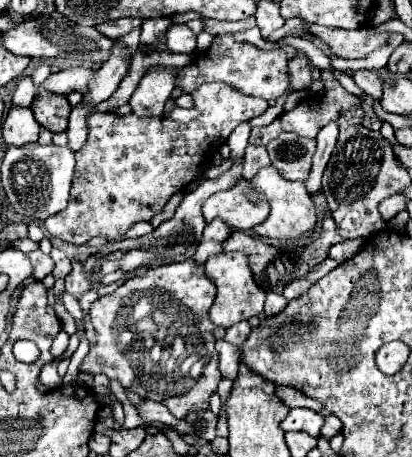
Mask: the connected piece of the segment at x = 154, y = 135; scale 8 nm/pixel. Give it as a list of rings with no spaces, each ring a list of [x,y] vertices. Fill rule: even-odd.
[[[205,82],[197,92],[191,92],[195,108],[201,112],[197,120],[191,120],[189,124],[177,124],[163,116],[137,116],[137,114],[101,114],[93,112],[89,114],[89,136],[81,150],[77,150],[77,170],[73,176],[71,186],[71,198],[65,210],[57,212],[57,216],[49,216],[45,220],[45,228],[51,236],[61,238],[71,244],[87,244],[95,236],[103,236],[107,240],[119,240],[123,232],[127,232],[135,222],[151,220],[157,212],[163,210],[163,206],[169,202],[169,198],[179,192],[185,184],[195,182],[199,176],[199,170],[207,164],[211,164],[211,156],[217,146],[221,146],[227,136],[245,120],[259,116],[267,110],[267,100],[253,98],[253,96],[241,96],[241,92],[235,92],[235,88],[229,88],[229,84],[221,82]]]

